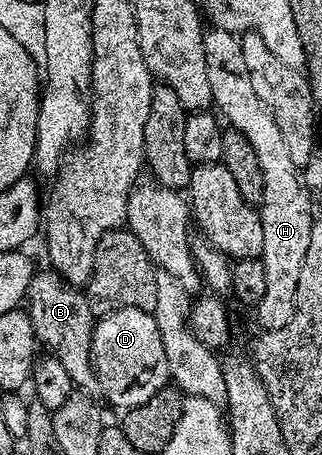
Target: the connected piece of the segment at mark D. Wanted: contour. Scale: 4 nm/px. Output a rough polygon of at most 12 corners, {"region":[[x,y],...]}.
{"region":[[152,313],[98,317],[93,369],[121,412],[170,385]]}

